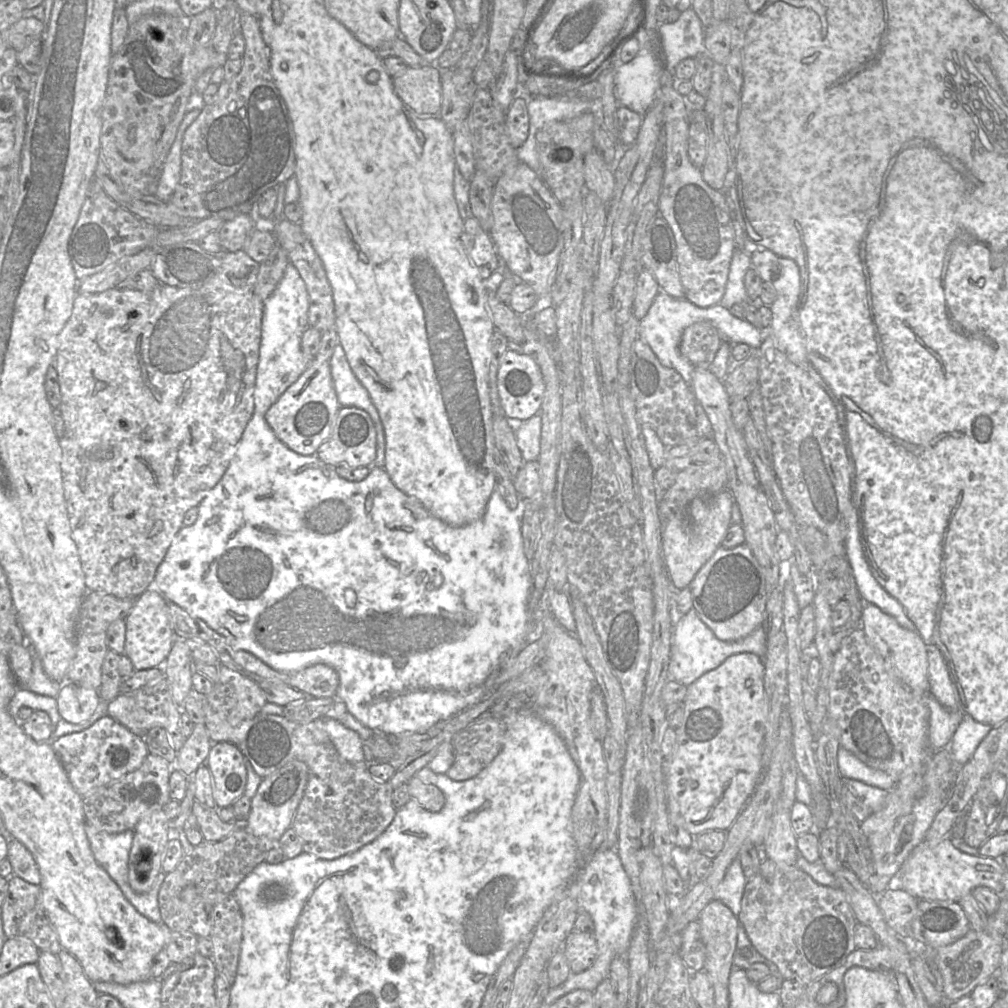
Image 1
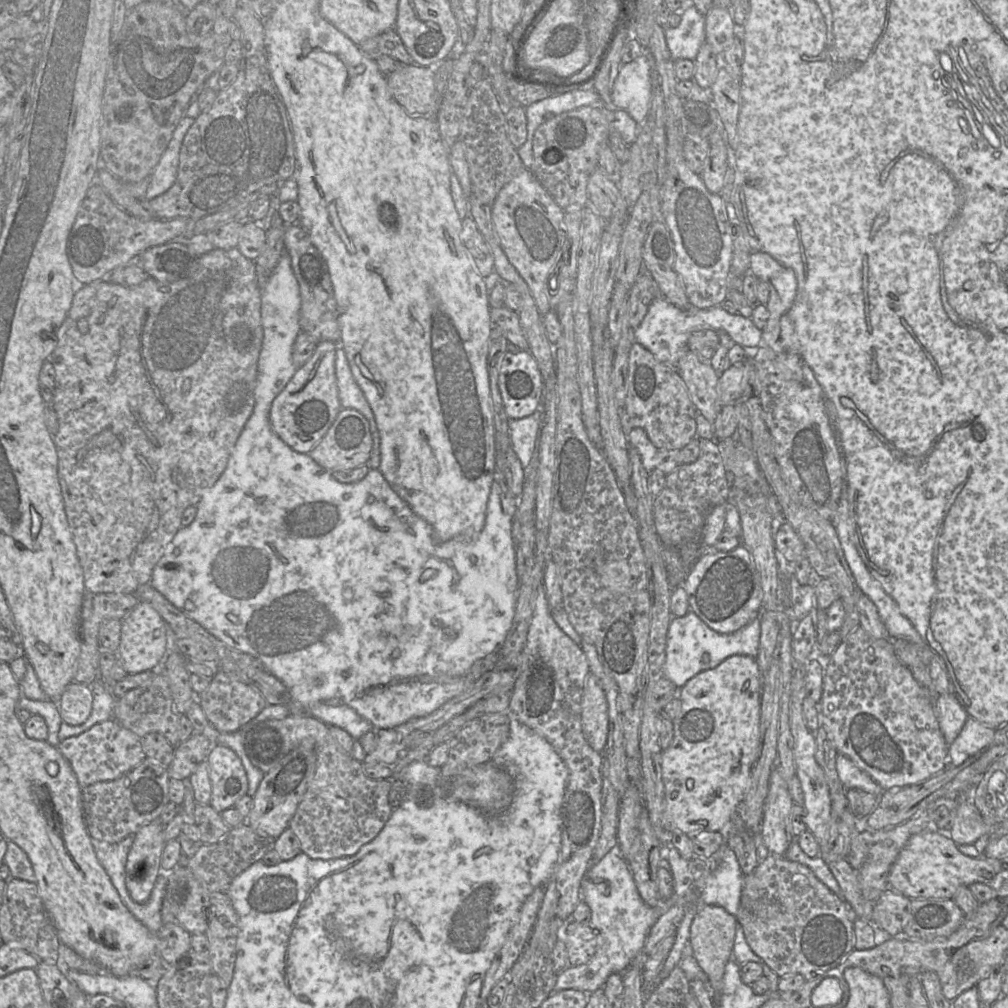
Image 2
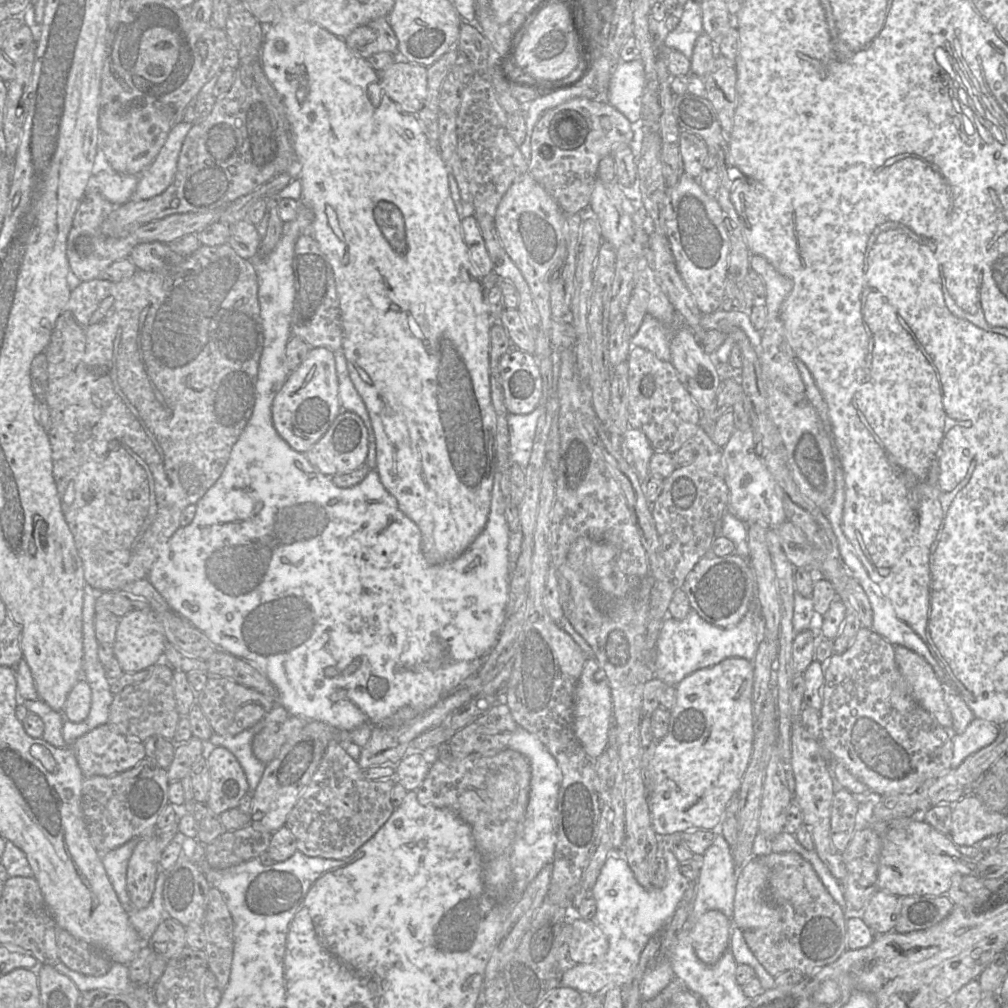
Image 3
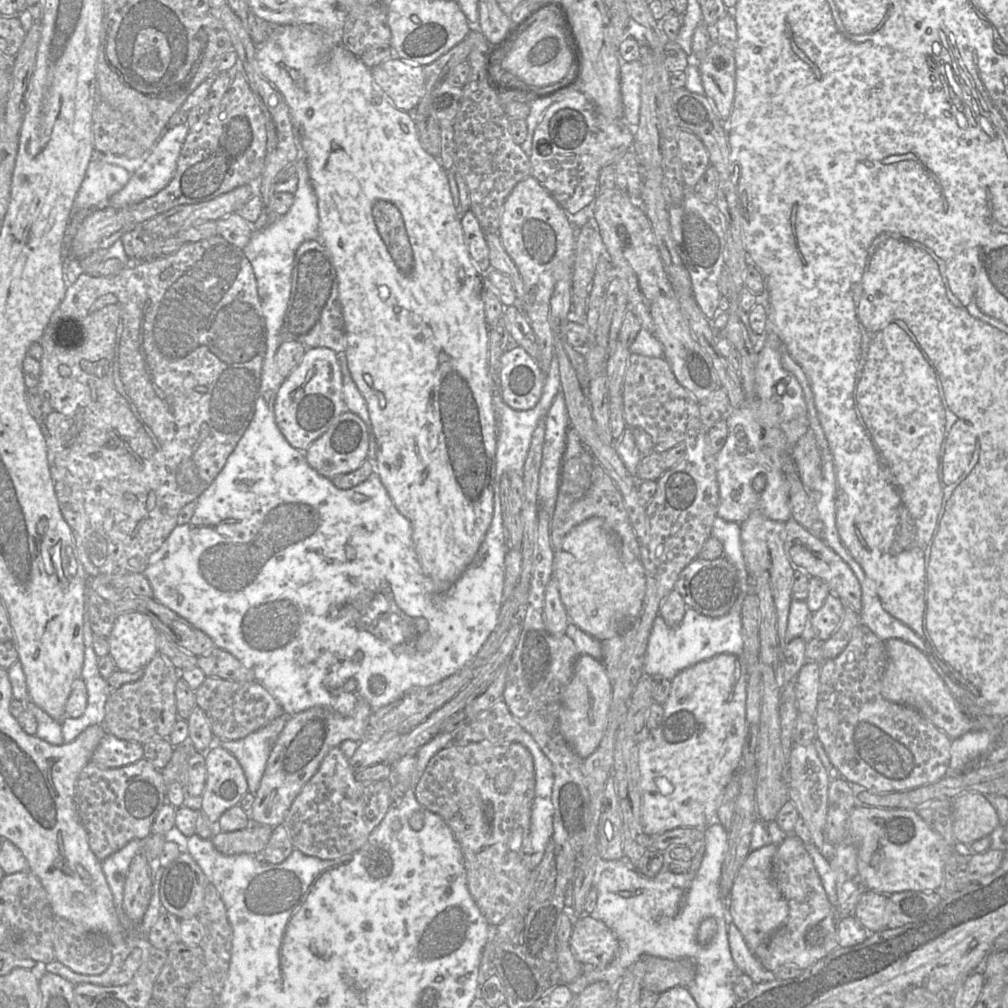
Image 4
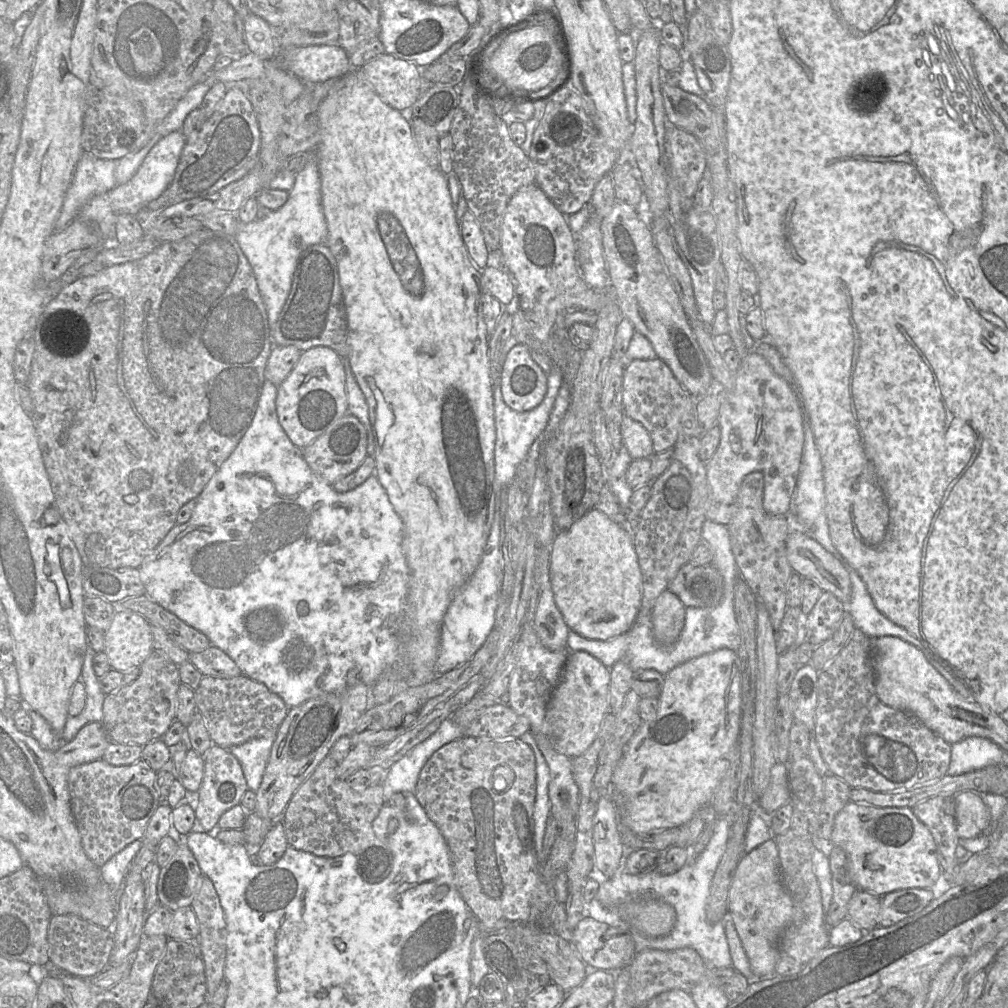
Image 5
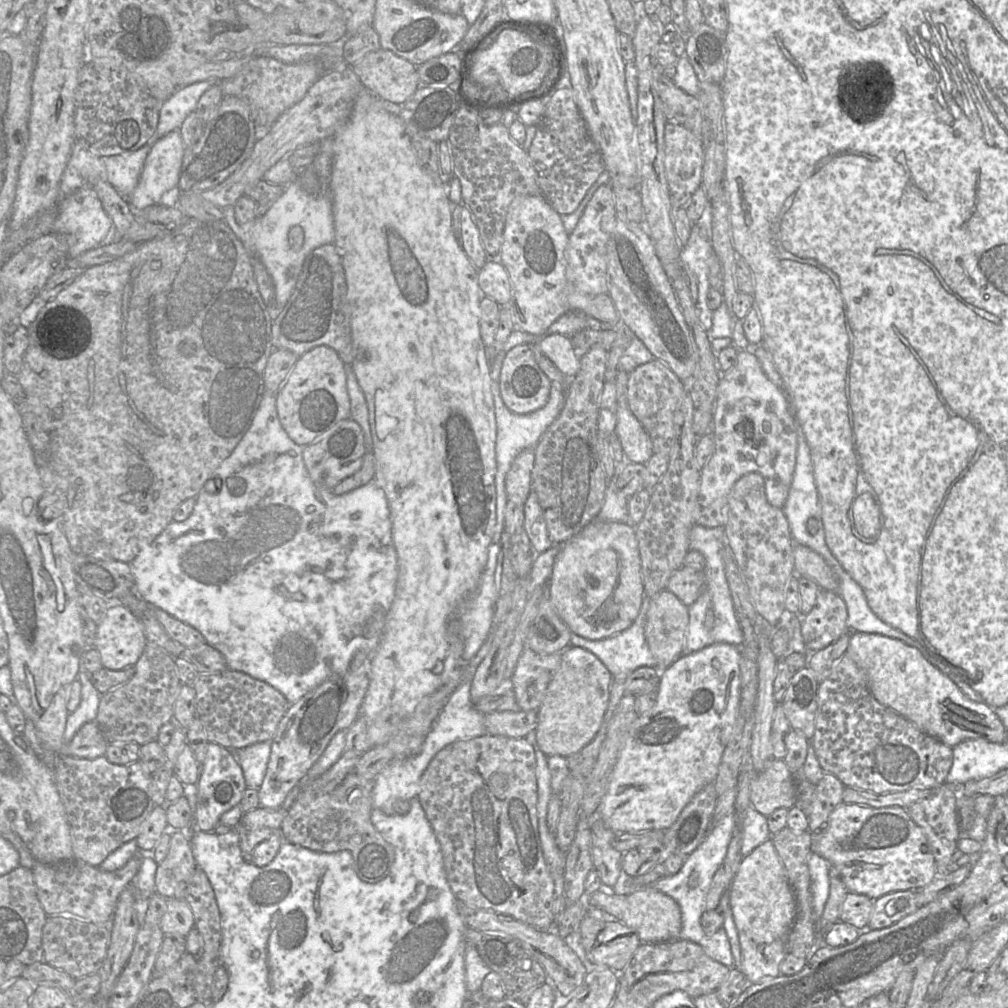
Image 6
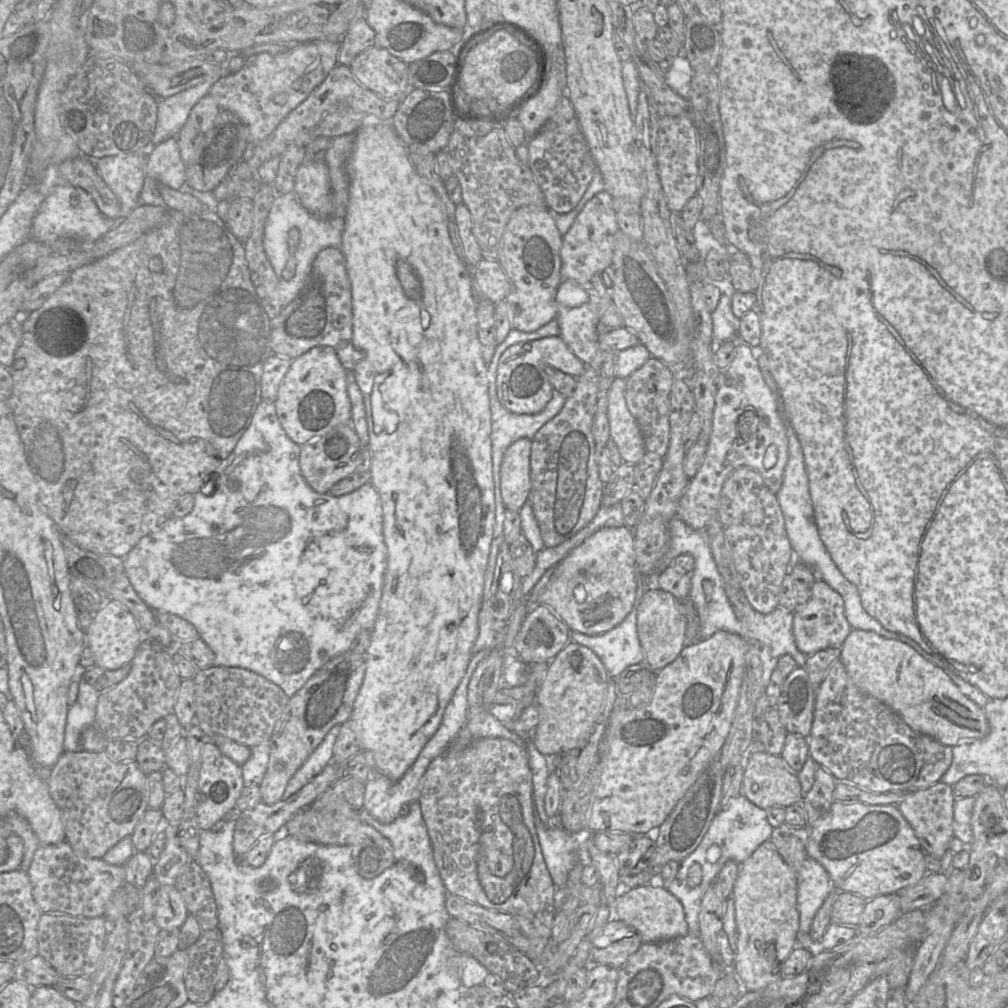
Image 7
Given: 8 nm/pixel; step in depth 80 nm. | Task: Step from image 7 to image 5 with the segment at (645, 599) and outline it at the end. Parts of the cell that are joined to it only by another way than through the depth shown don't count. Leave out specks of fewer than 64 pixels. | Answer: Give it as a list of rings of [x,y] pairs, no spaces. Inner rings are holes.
[[[668,589],[655,600],[651,610],[652,633],[656,643],[669,646],[675,643],[685,625],[686,607]]]

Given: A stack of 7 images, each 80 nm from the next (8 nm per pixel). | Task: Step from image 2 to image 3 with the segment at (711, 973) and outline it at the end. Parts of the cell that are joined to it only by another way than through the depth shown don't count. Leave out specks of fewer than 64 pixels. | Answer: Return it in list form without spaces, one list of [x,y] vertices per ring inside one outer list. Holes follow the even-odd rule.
[[[718,910],[702,914],[690,931],[692,945],[697,957],[707,965],[716,964],[730,947],[733,918]]]

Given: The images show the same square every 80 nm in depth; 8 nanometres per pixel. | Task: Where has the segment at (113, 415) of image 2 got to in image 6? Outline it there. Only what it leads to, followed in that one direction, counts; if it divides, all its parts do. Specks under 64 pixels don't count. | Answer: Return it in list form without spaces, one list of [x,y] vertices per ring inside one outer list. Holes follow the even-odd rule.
[[[188,218],[182,225],[175,228],[169,234],[138,244],[133,252],[127,253],[111,262],[85,268],[84,272],[69,286],[60,291],[54,299],[43,304],[39,310],[35,310],[35,312],[28,317],[28,323],[28,346],[23,355],[21,369],[18,374],[15,375],[24,390],[24,399],[16,406],[21,415],[23,428],[31,445],[35,464],[44,490],[38,502],[39,514],[45,521],[58,520],[59,523],[61,523],[61,529],[74,554],[91,556],[98,560],[114,560],[130,563],[144,547],[149,545],[172,521],[174,521],[173,514],[176,508],[184,500],[196,498],[204,481],[230,456],[248,430],[262,394],[264,393],[264,369],[268,357],[273,351],[271,342],[272,317],[269,314],[269,307],[264,304],[259,293],[250,263],[249,253],[224,220],[199,221],[194,218]]]

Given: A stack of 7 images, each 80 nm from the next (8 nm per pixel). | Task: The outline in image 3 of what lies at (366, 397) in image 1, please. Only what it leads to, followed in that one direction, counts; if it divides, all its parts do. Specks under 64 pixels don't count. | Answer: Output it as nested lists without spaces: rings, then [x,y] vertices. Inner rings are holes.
[[[342,350],[334,353],[341,407],[343,410],[356,413],[363,420],[366,428],[372,429],[373,426],[366,405],[349,376],[345,355]]]

